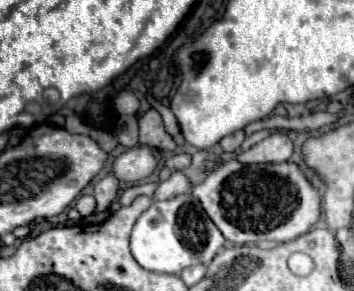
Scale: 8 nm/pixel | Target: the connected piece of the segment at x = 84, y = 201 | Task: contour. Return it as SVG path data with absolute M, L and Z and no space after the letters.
M80 196L74 208L76 208L82 216L94 214L94 210L96 210L96 200L94 200L94 196Z

